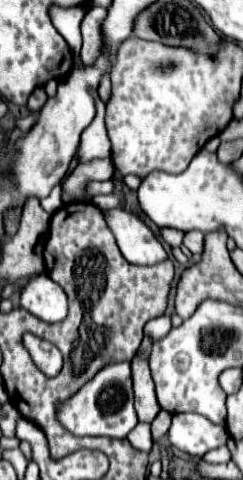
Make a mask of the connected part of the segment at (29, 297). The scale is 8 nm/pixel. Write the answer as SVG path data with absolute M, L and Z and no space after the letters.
M37 275L21 291L21 307L45 323L61 323L67 319L67 295L47 275Z

